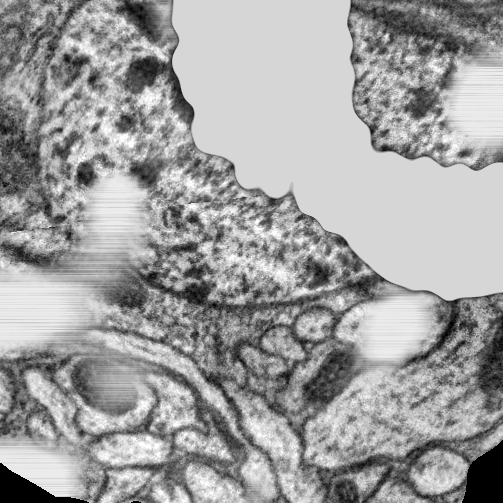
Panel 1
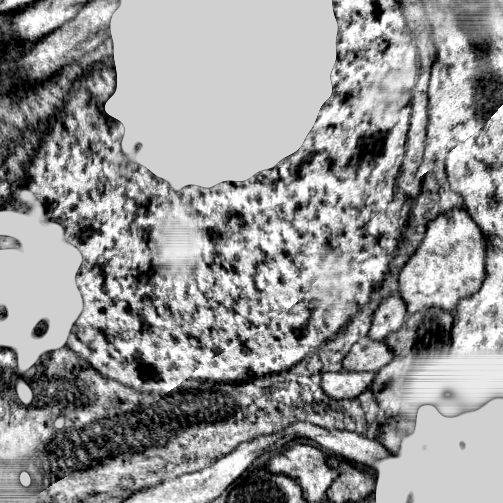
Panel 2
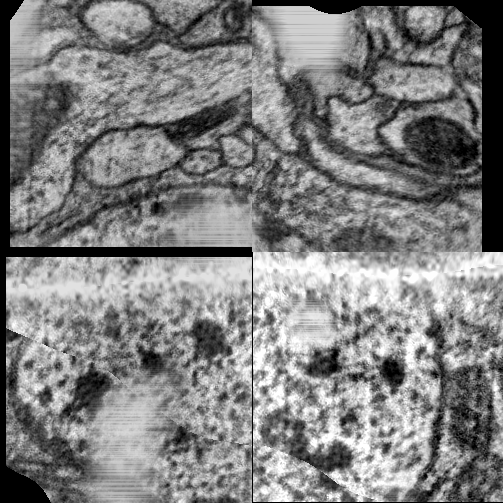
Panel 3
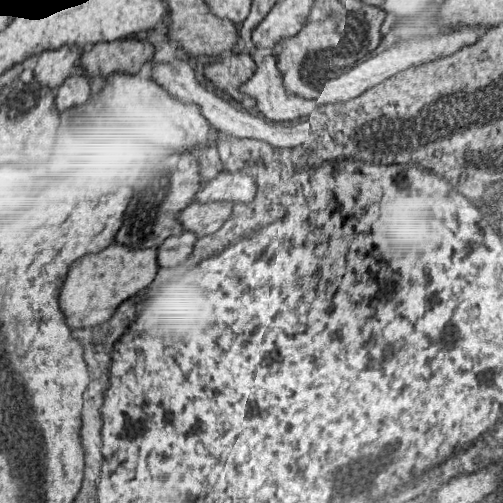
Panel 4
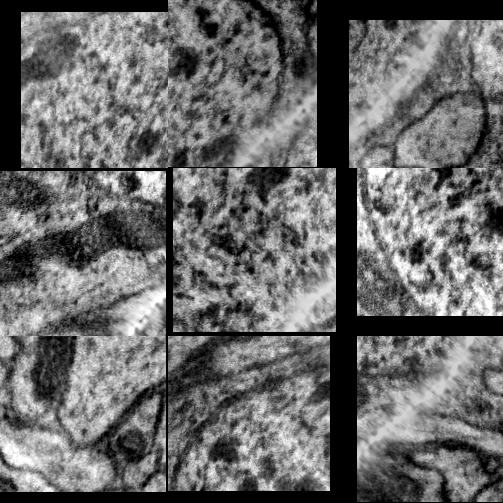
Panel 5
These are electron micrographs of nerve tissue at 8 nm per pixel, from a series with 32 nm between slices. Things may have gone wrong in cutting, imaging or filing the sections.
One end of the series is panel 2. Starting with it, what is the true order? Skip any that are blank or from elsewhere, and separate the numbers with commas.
2, 4, 5, 1, 3

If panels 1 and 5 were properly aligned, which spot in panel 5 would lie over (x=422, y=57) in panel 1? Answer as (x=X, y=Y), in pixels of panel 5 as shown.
(x=168, y=16)

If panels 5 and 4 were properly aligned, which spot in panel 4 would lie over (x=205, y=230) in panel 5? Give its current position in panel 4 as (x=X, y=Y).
(x=334, y=312)

